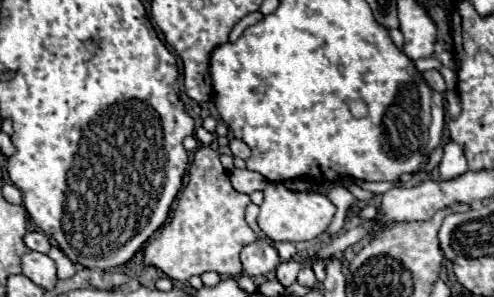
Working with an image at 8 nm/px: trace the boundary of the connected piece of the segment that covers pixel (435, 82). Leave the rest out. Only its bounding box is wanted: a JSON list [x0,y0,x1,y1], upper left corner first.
[424,71,446,93]

